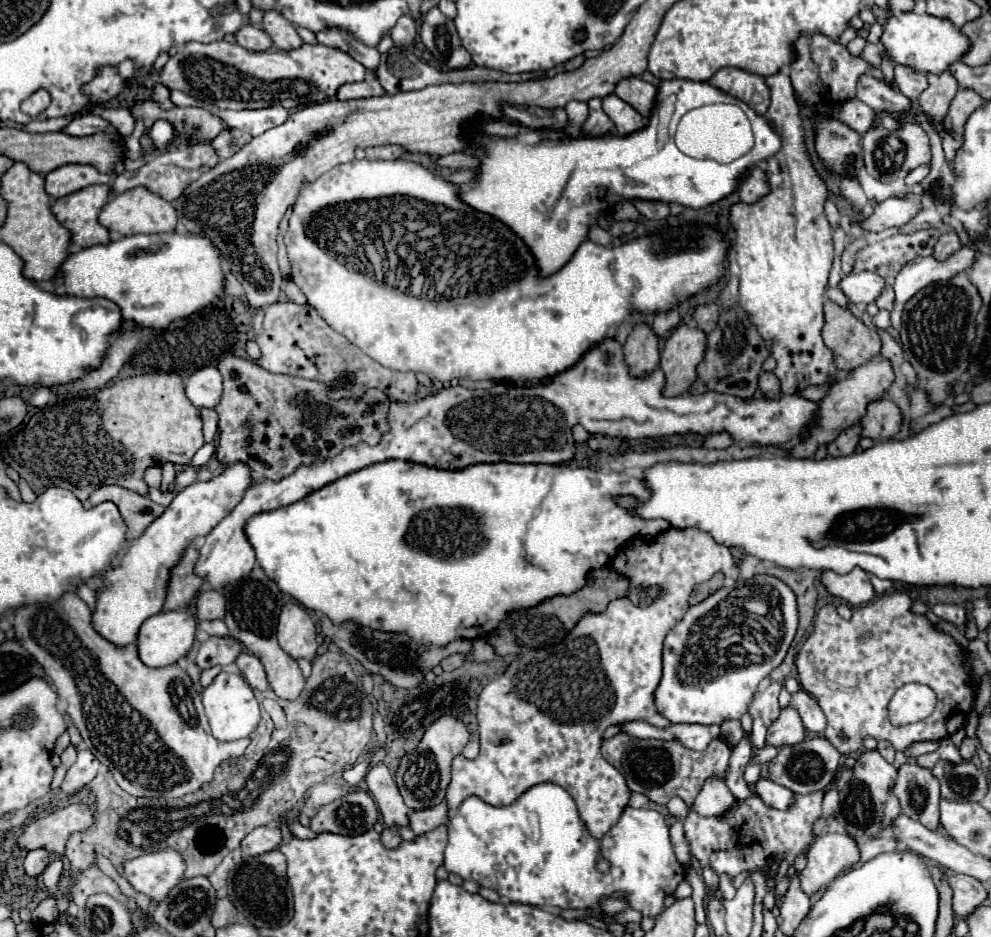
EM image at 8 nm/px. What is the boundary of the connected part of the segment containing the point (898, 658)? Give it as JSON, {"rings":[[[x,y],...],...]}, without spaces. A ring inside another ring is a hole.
{"rings":[[[894,592],[866,606],[854,608],[850,620],[840,618],[836,608],[828,604],[818,610],[814,618],[814,630],[806,638],[802,650],[798,652],[798,658],[796,658],[798,680],[806,692],[816,696],[828,720],[824,734],[840,754],[852,754],[860,750],[864,736],[874,736],[876,740],[888,740],[894,746],[894,750],[904,750],[908,744],[918,740],[946,738],[964,724],[964,716],[968,714],[974,702],[974,692],[968,686],[970,668],[966,666],[966,654],[948,634],[938,632],[926,616],[912,614],[910,604],[912,600],[908,594]],[[908,682],[920,682],[930,686],[938,696],[938,704],[932,716],[928,716],[926,720],[906,724],[906,726],[894,726],[888,718],[888,702],[894,696],[894,692]]]}

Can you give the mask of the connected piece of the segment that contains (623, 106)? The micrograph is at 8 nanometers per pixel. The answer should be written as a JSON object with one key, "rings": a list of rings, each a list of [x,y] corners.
{"rings":[[[616,94],[604,96],[602,98],[602,108],[610,116],[610,120],[614,122],[616,134],[620,134],[620,136],[632,134],[632,132],[636,132],[636,130],[640,130],[640,128],[644,128],[648,124],[646,116],[636,112],[630,104],[620,100]]]}

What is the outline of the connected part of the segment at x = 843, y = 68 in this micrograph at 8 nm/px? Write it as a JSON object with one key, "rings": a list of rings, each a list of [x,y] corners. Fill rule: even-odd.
{"rings":[[[812,32],[810,50],[812,60],[818,64],[820,78],[826,86],[826,98],[832,102],[844,102],[852,98],[858,76],[872,72],[872,66],[868,62],[852,56],[846,46],[822,32]]]}

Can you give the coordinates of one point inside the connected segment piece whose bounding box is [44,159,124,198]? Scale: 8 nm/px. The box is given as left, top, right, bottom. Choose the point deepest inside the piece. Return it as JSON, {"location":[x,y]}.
{"location":[67,179]}

